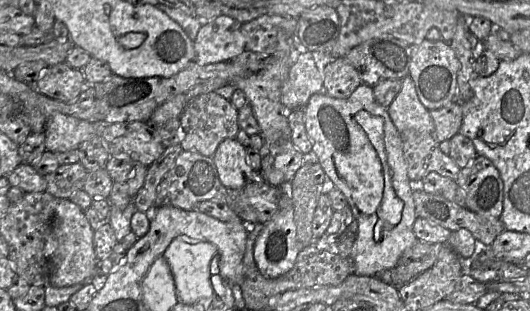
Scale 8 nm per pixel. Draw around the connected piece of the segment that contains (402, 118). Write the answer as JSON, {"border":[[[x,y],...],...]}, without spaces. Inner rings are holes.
{"border":[[[412,78],[402,79],[402,87],[387,107],[389,116],[400,134],[406,130],[434,133],[430,111],[421,103]]]}

